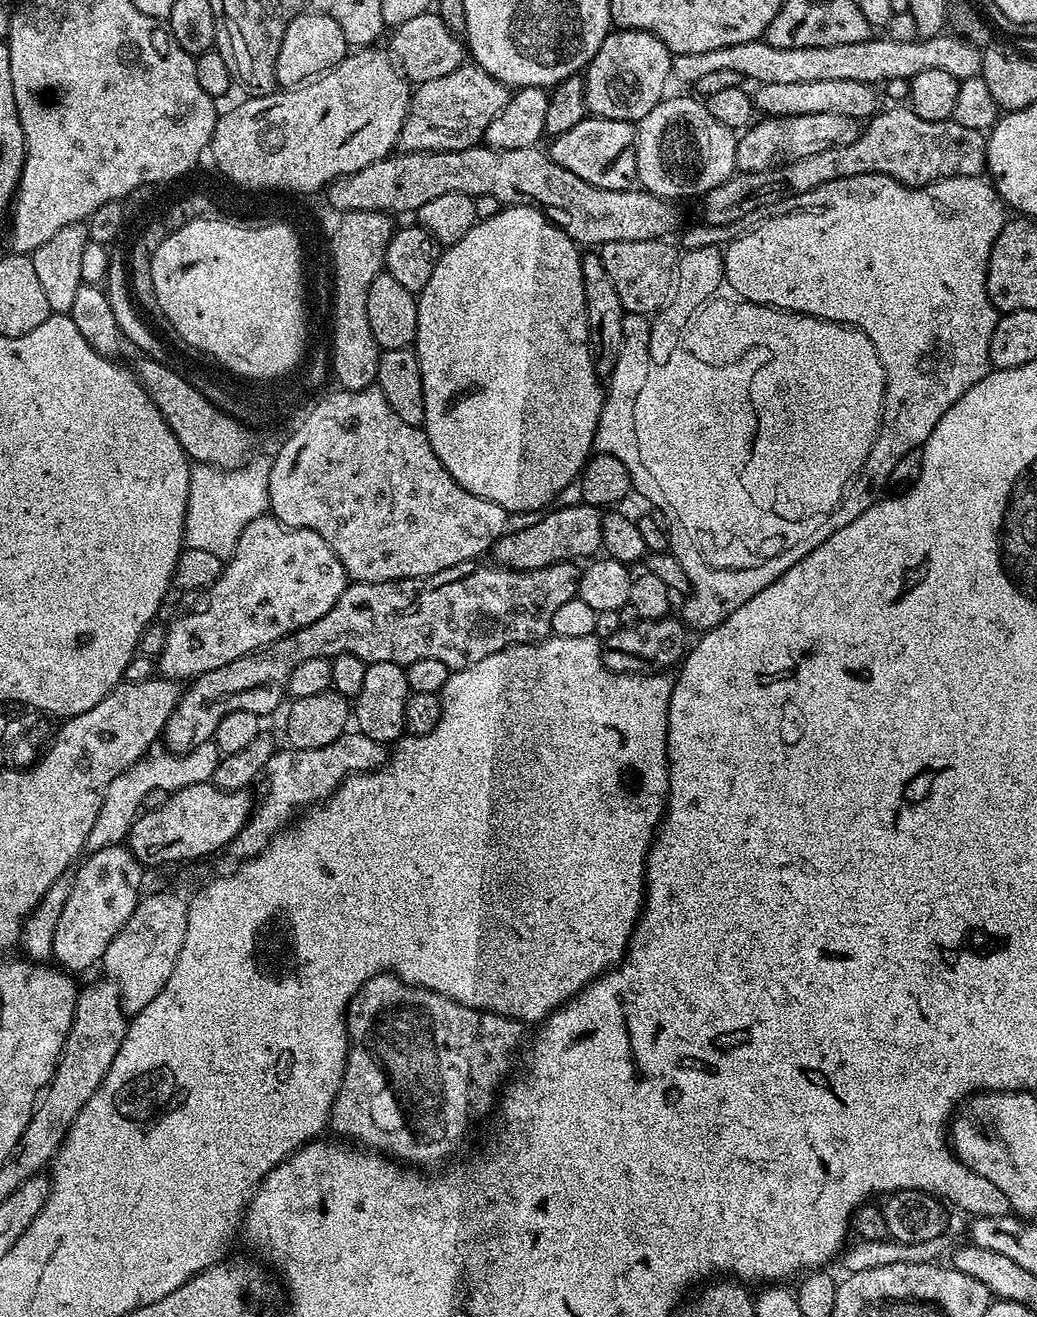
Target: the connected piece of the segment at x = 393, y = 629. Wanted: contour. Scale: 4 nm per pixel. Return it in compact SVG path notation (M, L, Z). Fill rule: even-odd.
M467 560L429 576L387 580L377 584L349 583L342 598L338 598L338 602L334 602L334 606L330 606L330 610L326 610L318 622L310 622L310 626L299 628L295 634L284 636L269 647L242 658L234 658L234 662L218 666L218 670L210 670L195 677L180 693L180 700L164 726L162 744L172 754L193 752L215 737L218 722L234 710L246 710L255 716L267 717L267 712L274 711L280 699L285 699L288 679L294 672L294 666L307 662L309 658L354 654L354 658L363 660L367 665L394 662L405 666L410 662L418 662L418 658L438 658L438 662L446 662L450 670L465 668L474 662L482 662L482 658L508 648L511 644L535 644L545 639L551 633L556 611L565 602L577 599L581 569L572 565L575 563L551 564L548 568L539 568L533 572L501 568L495 562L484 563Z

